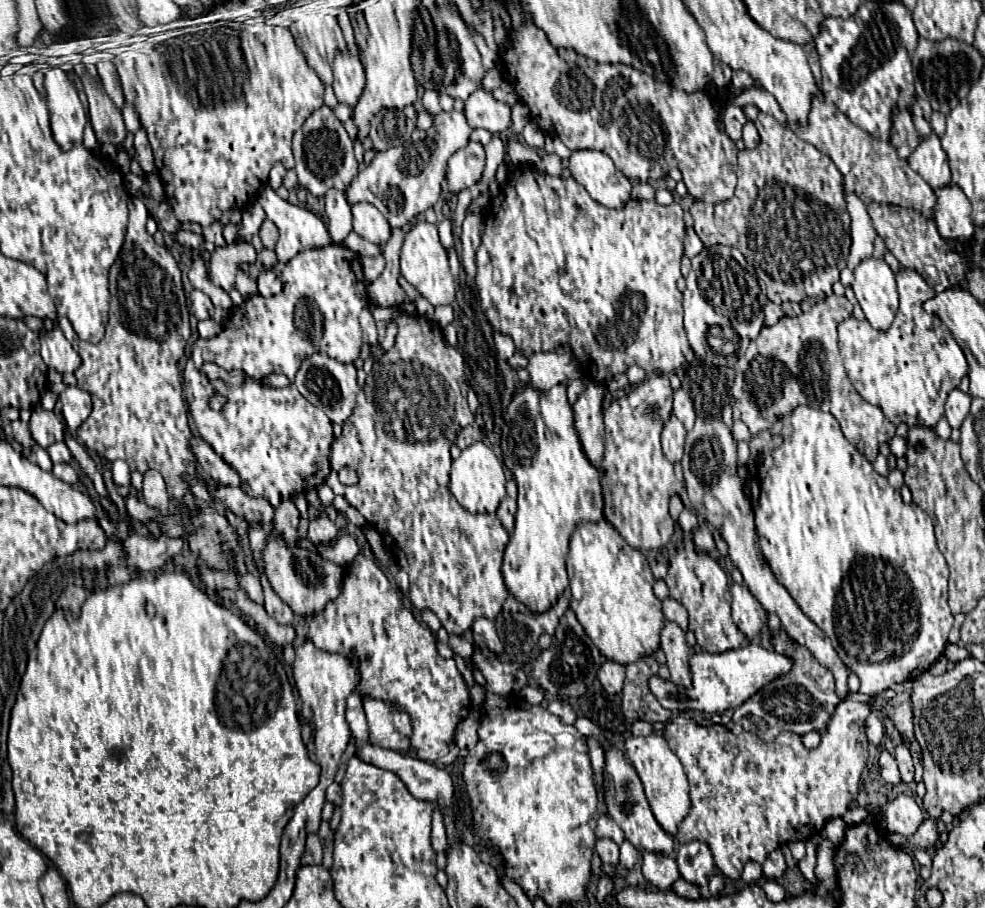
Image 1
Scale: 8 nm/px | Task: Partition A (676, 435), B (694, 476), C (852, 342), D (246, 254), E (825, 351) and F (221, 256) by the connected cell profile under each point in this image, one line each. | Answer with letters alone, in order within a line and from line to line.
A
B
C
D F
E

